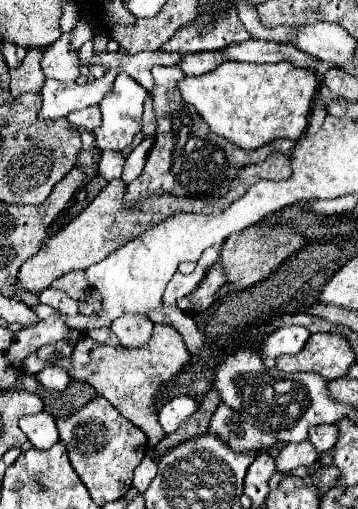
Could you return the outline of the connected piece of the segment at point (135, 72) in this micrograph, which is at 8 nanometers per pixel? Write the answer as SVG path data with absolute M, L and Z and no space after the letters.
M141 52L141 54L123 54L117 60L117 68L119 72L129 74L133 80L137 80L141 86L145 86L147 90L151 88L151 66L159 64L159 66L177 66L181 62L181 54L171 54L171 52Z

